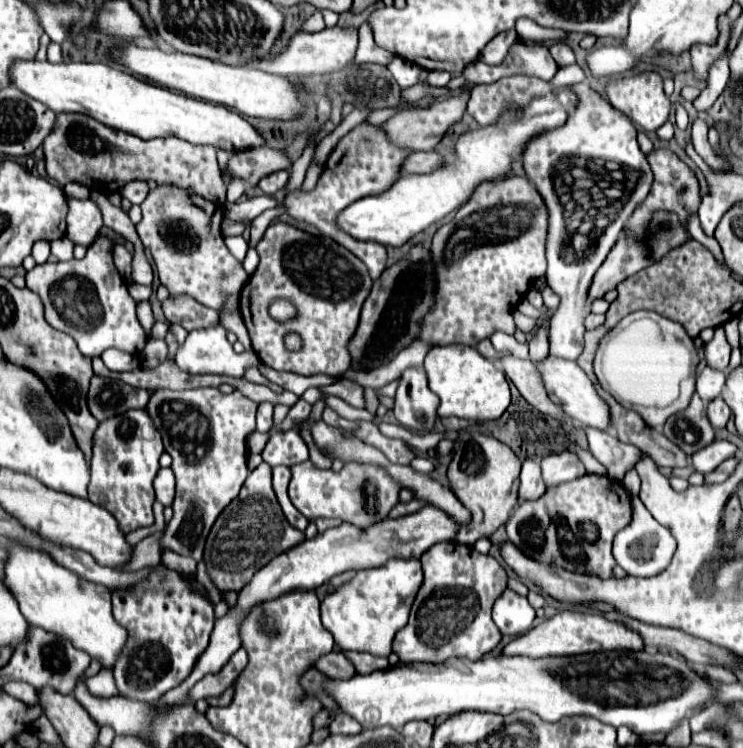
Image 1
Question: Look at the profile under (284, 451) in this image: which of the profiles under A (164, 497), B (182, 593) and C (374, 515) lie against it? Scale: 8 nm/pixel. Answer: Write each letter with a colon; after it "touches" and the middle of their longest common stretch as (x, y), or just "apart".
A: apart
B: apart
C: touches (299, 463)

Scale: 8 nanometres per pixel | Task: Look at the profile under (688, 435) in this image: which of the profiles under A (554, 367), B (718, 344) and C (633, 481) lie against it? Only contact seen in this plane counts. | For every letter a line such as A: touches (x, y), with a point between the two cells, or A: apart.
A: apart
B: apart
C: apart

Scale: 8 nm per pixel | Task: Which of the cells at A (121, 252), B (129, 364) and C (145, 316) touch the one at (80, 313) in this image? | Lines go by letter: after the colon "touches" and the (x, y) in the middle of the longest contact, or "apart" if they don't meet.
A: touches (116, 266)
B: touches (120, 350)
C: touches (140, 321)

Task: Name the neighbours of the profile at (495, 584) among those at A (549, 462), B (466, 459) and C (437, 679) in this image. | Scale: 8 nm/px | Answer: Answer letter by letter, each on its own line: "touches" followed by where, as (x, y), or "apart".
A: apart
B: touches (462, 543)
C: touches (444, 661)

